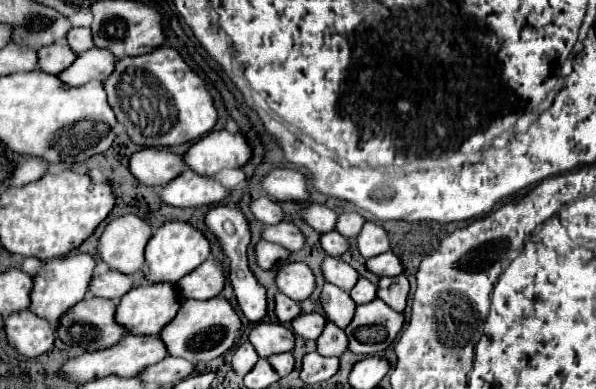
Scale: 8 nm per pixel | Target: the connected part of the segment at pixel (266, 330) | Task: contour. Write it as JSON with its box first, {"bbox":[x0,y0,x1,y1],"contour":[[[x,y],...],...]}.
{"bbox":[248,322,294,358],"contour":[[[260,322],[250,330],[248,340],[256,348],[260,358],[268,358],[272,354],[290,352],[294,348],[294,334],[282,324]]]}

